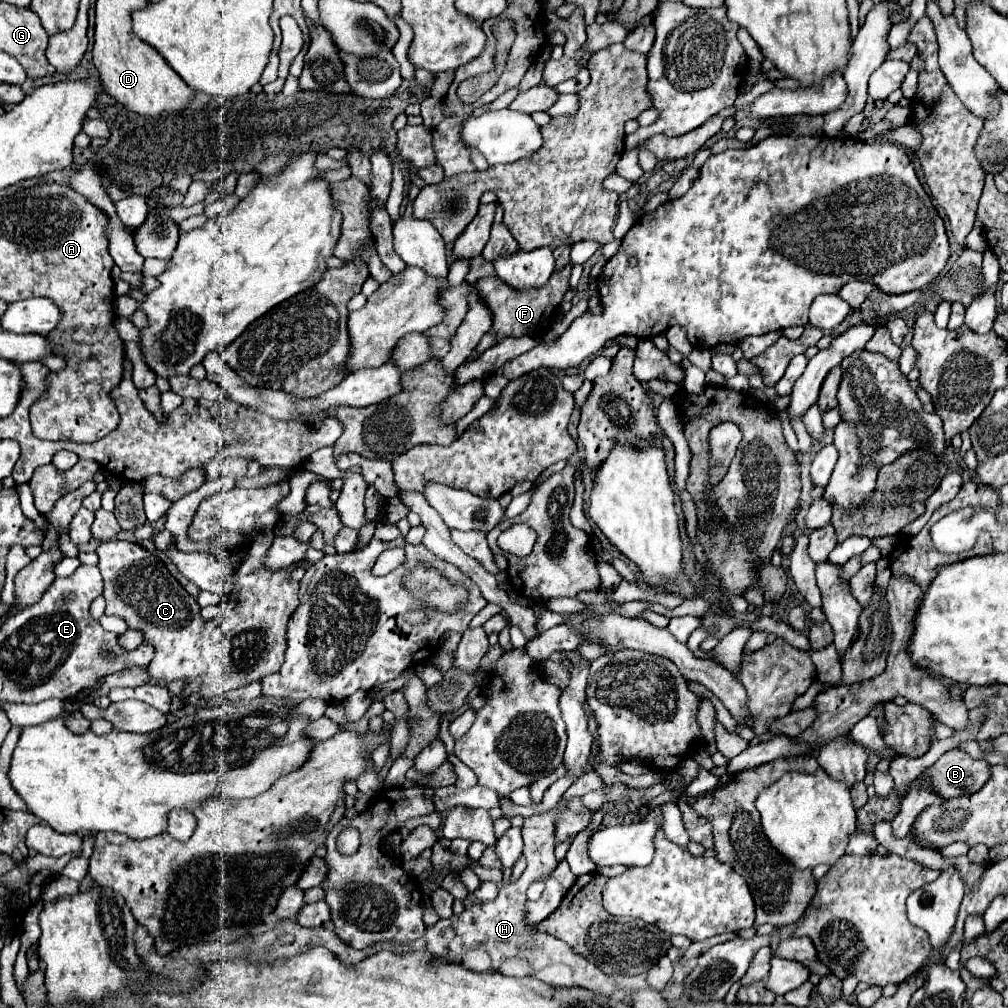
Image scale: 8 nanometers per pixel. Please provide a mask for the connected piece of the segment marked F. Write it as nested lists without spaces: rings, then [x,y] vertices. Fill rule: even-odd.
[[[568,264],[560,272],[554,272],[544,288],[532,288],[528,292],[514,292],[496,276],[480,278],[474,284],[474,290],[480,296],[480,300],[486,304],[486,308],[492,312],[492,332],[496,334],[496,340],[502,340],[502,336],[512,336],[512,338],[532,336],[532,338],[540,340],[542,336],[546,336],[546,332],[550,330],[550,324],[552,324],[552,316],[558,310],[562,296],[568,290],[570,268],[572,268],[572,264]]]

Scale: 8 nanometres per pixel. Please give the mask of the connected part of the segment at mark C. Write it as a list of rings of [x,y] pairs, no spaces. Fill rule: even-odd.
[[[128,540],[102,542],[96,554],[100,558],[98,568],[104,578],[102,596],[106,598],[106,614],[116,614],[124,618],[130,628],[144,630],[144,640],[156,648],[154,660],[150,662],[150,674],[156,680],[166,682],[204,674],[206,664],[200,656],[200,632],[204,620],[200,616],[200,606],[168,572],[164,562],[140,544]]]

